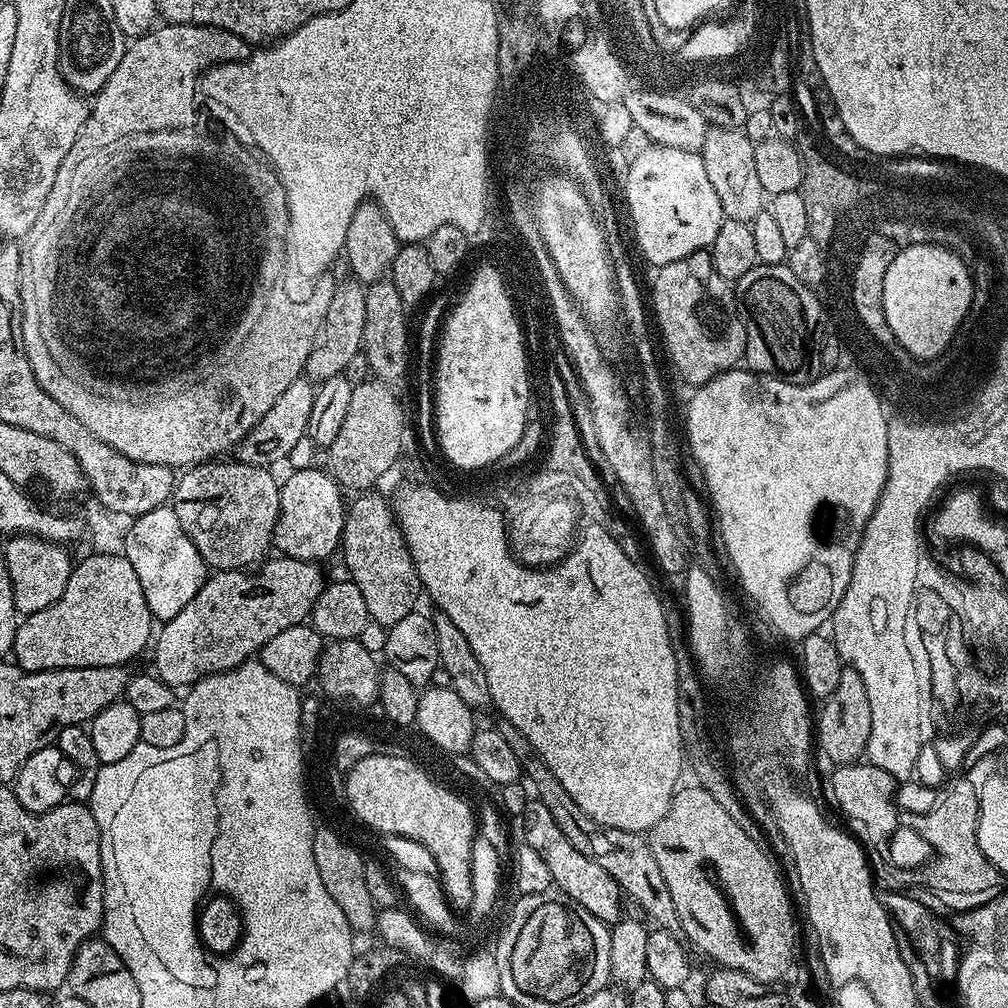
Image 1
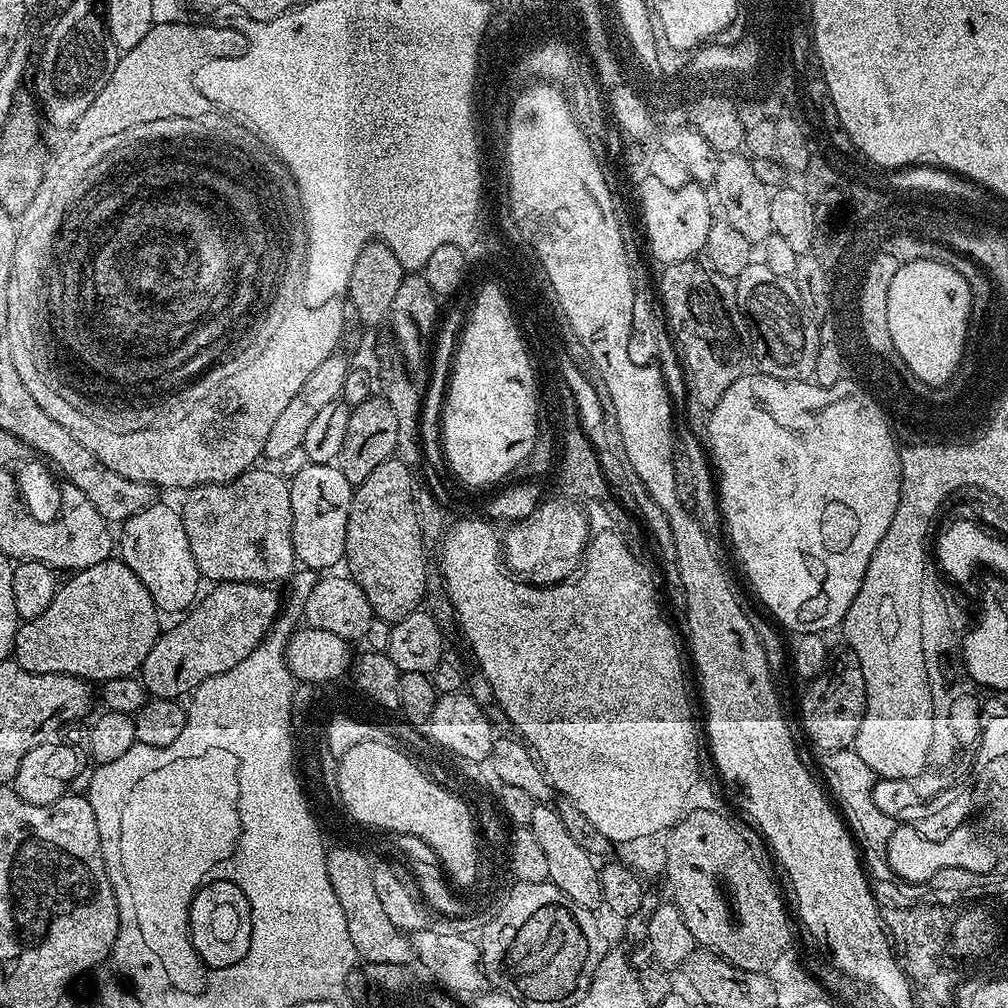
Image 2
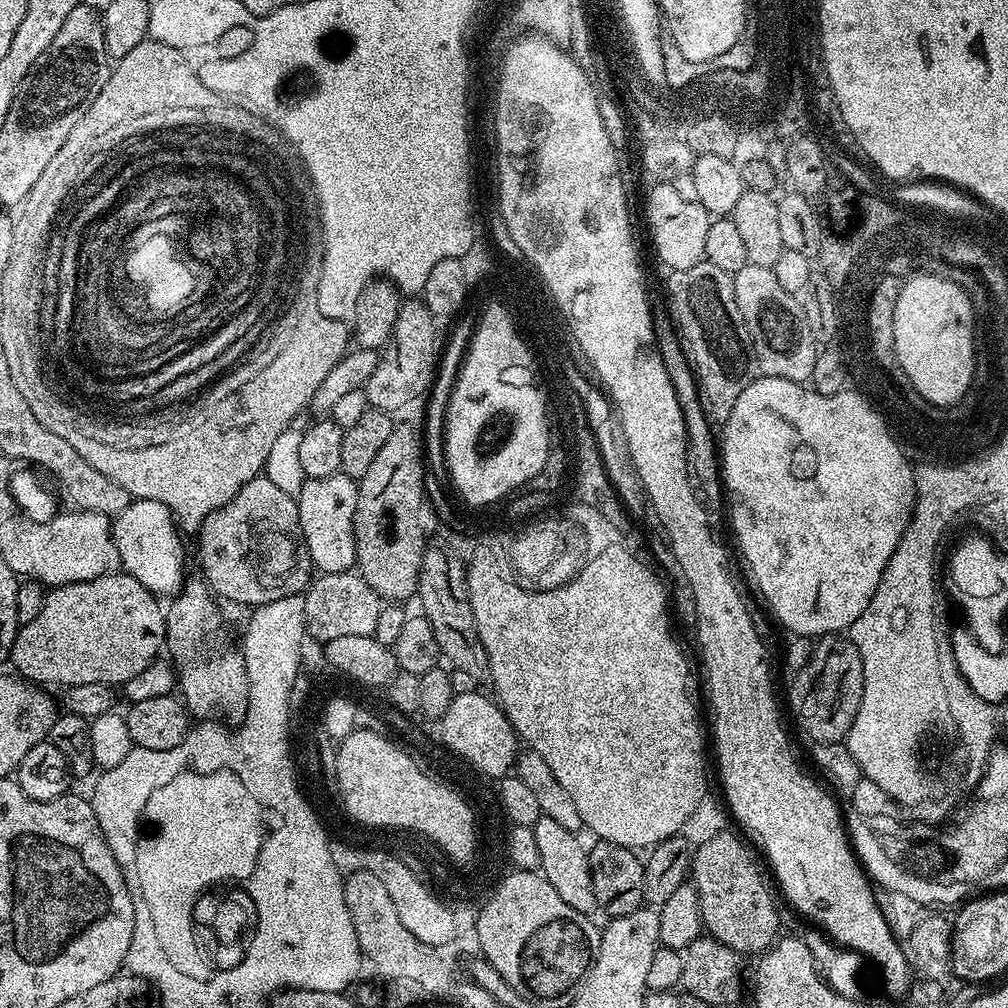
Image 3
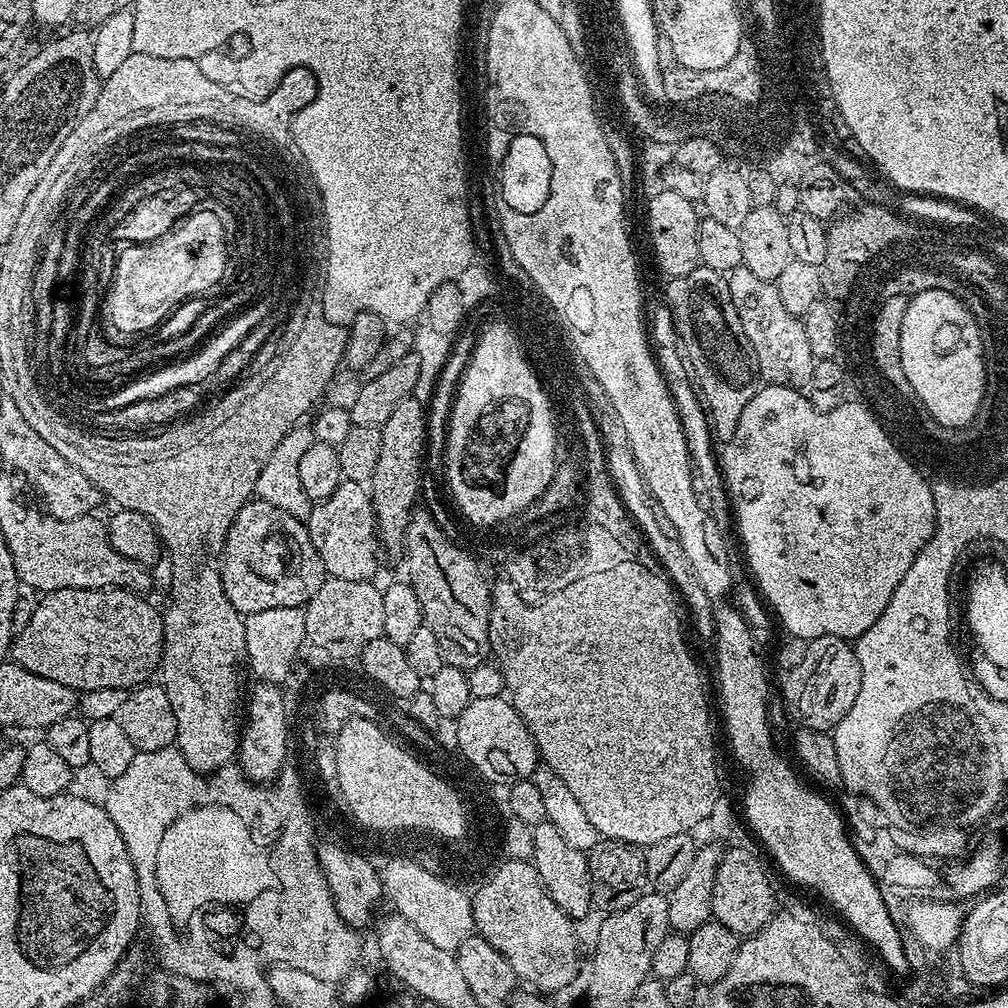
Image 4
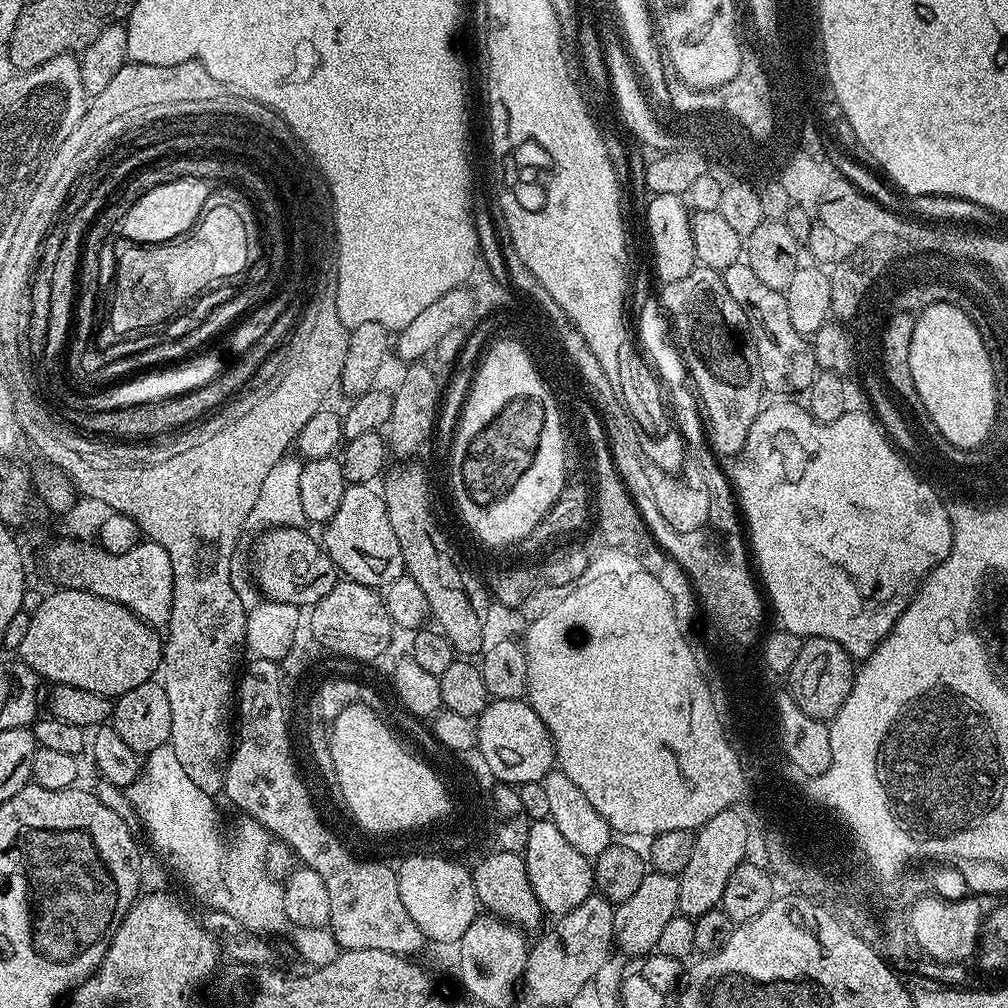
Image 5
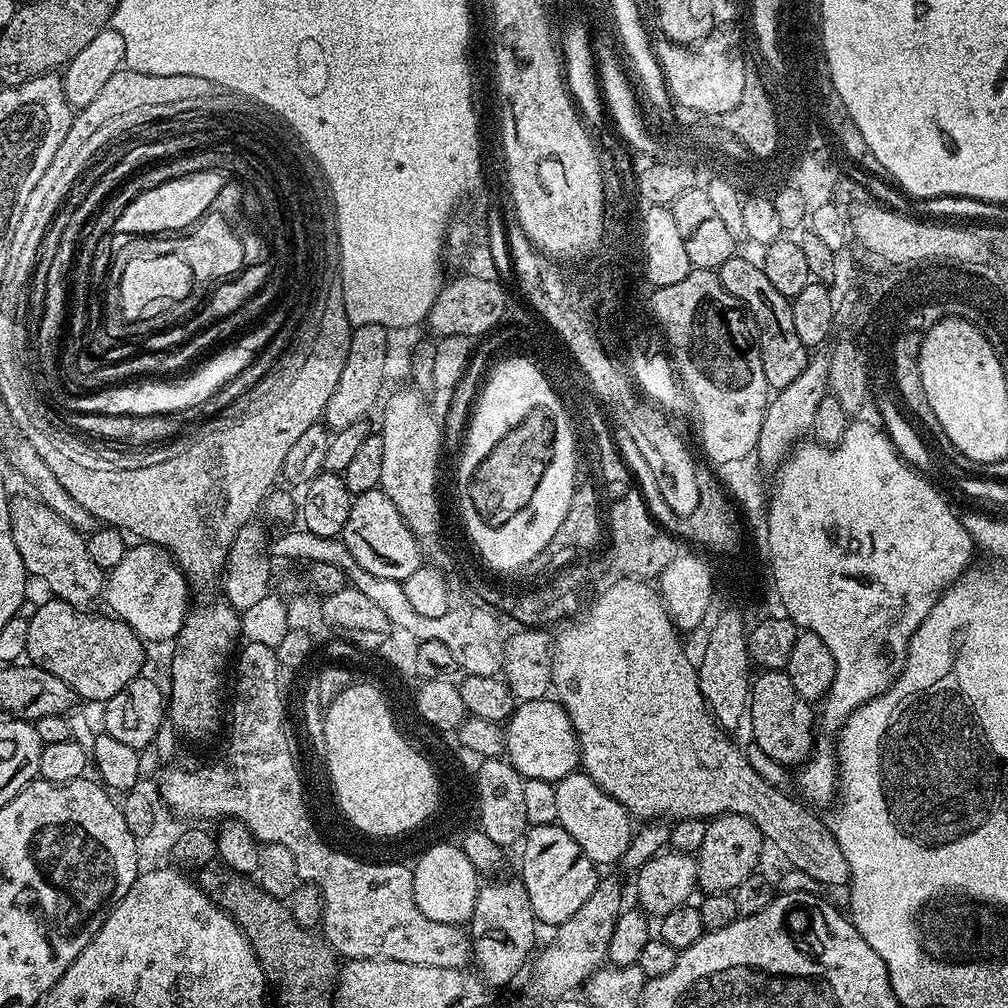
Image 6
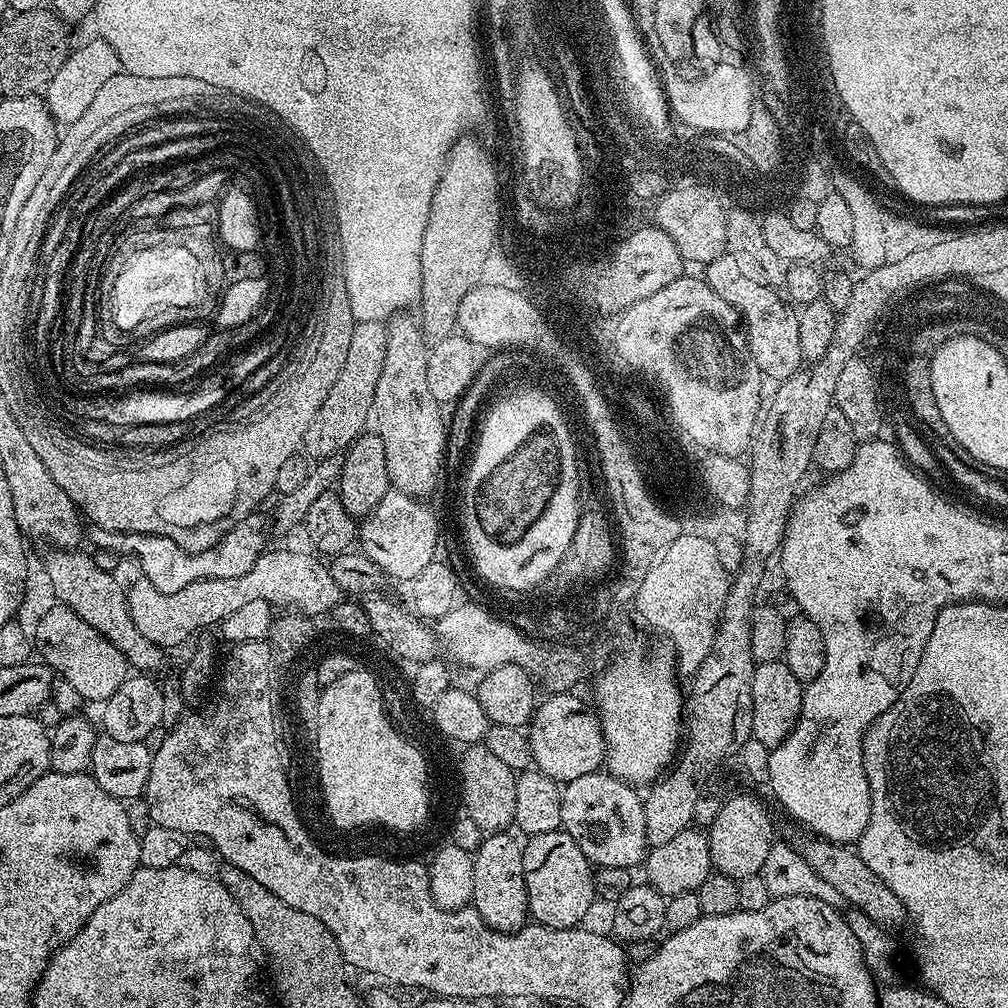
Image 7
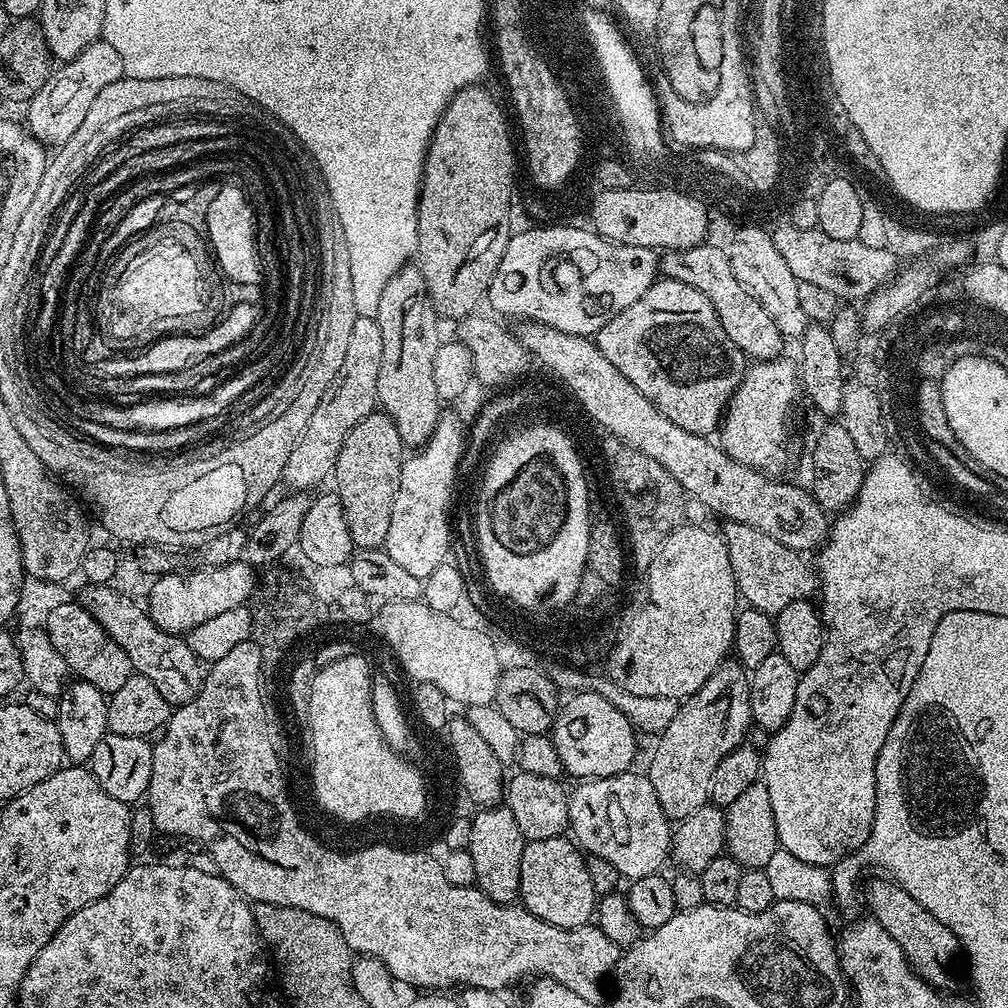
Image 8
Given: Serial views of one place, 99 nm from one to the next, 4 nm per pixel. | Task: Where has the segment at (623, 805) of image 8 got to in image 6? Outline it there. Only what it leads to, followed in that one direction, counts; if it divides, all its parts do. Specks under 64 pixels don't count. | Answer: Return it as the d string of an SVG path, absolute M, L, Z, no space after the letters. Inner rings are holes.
M582 770L566 774L566 778L555 781L558 818L556 823L578 842L582 854L597 866L615 865L626 854L634 835L634 820L606 790L597 786Z

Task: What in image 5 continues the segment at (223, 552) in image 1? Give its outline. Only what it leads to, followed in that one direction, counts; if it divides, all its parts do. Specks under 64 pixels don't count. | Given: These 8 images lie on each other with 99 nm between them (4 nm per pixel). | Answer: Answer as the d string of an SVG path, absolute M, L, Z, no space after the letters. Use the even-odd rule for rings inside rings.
M269 528L259 533L260 541L252 552L252 568L256 571L254 584L259 589L259 595L264 600L297 604L301 601L317 601L334 589L338 581L338 569L327 552L324 551L321 541L316 540L303 528Z

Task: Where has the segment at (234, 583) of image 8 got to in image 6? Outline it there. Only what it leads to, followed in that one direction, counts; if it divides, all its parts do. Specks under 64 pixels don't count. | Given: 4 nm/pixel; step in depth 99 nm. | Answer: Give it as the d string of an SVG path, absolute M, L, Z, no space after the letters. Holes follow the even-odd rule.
M140 542L129 547L122 562L118 562L118 566L114 566L107 573L102 600L103 603L108 603L107 611L126 626L130 626L130 630L134 630L134 634L141 640L145 642L168 640L168 642L172 642L182 630L184 620L188 616L190 607L188 596L190 597L188 581L185 580L183 572L176 567L175 560L163 548L147 542Z

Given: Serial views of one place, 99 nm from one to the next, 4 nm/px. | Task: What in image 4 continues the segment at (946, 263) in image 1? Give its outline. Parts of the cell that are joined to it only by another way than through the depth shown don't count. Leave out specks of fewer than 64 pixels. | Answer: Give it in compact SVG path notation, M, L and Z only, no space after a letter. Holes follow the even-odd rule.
M936 289L922 290L920 300L914 302L913 308L907 312L902 325L902 370L906 370L906 382L910 382L910 386L914 386L914 394L919 398L922 406L931 414L931 416L940 423L941 427L947 430L964 430L968 428L972 420L979 414L980 404L983 402L985 394L985 356L983 352L983 339L980 337L979 327L973 326L962 314L960 304L956 300L951 299L951 294L944 295L944 291Z

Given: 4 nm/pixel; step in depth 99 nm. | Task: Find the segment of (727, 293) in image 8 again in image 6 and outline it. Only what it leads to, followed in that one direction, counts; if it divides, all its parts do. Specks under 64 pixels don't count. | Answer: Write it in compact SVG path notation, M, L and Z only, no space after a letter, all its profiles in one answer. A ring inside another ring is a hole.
M732 255L718 269L718 275L724 289L734 294L734 298L738 298L748 307L758 333L762 370L766 370L766 382L769 389L779 390L790 386L790 382L794 382L794 378L802 374L802 370L808 365L810 352L804 347L804 343L800 341L794 330L789 297L778 294L778 290L774 290L770 278L766 278L763 267L757 261L755 264L754 261L740 255Z

